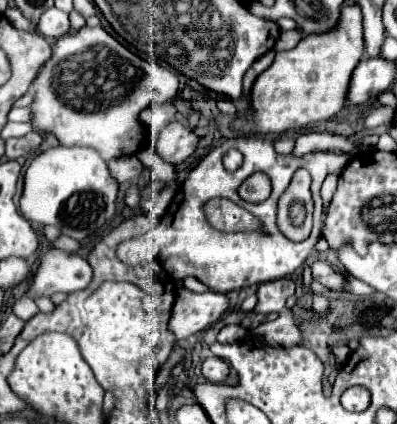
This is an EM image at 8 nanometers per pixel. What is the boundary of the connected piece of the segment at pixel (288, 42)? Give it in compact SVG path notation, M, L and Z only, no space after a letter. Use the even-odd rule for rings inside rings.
M298 29L284 31L284 33L280 33L280 39L276 41L276 45L274 45L274 51L288 51L288 49L296 47L300 39L302 39L302 35L298 33Z

